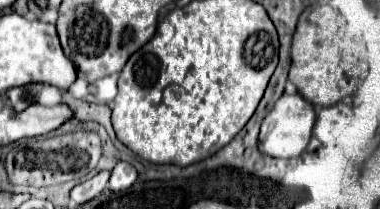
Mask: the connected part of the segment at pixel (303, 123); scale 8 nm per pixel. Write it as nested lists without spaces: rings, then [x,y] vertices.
[[[299,93],[295,95],[283,95],[275,107],[267,113],[263,125],[261,125],[261,133],[259,133],[259,151],[263,155],[269,157],[281,157],[281,159],[289,159],[289,157],[299,157],[311,139],[311,131],[315,125],[315,109],[309,101],[305,101]]]

